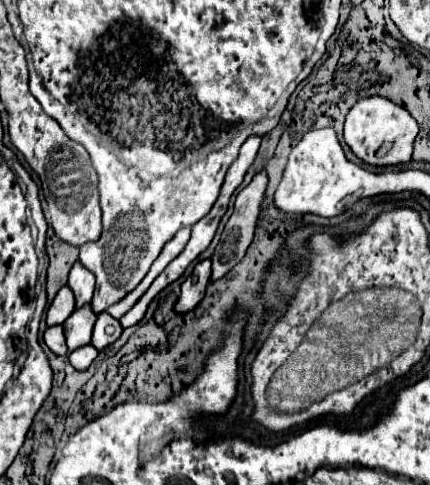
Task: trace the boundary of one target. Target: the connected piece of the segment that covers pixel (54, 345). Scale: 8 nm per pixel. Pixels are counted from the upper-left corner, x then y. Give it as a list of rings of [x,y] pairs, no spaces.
[[[62,326],[46,328],[46,332],[44,332],[44,342],[46,342],[46,346],[48,346],[56,356],[66,356],[64,328],[62,328]]]

